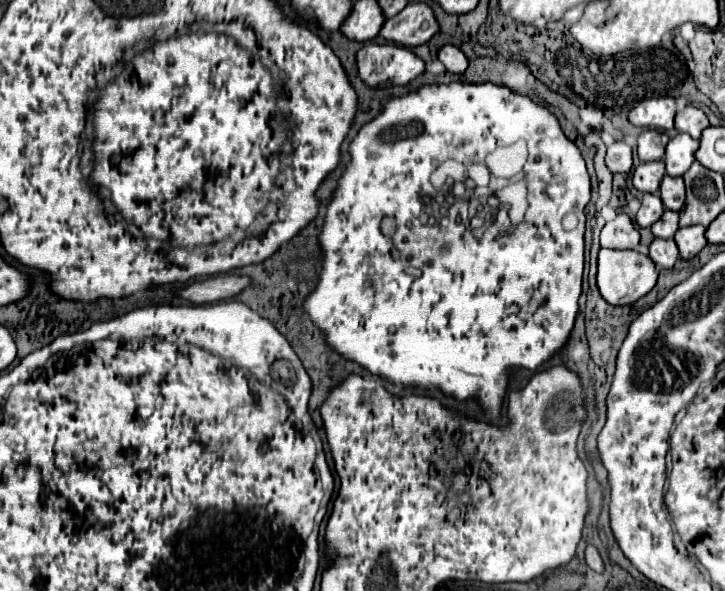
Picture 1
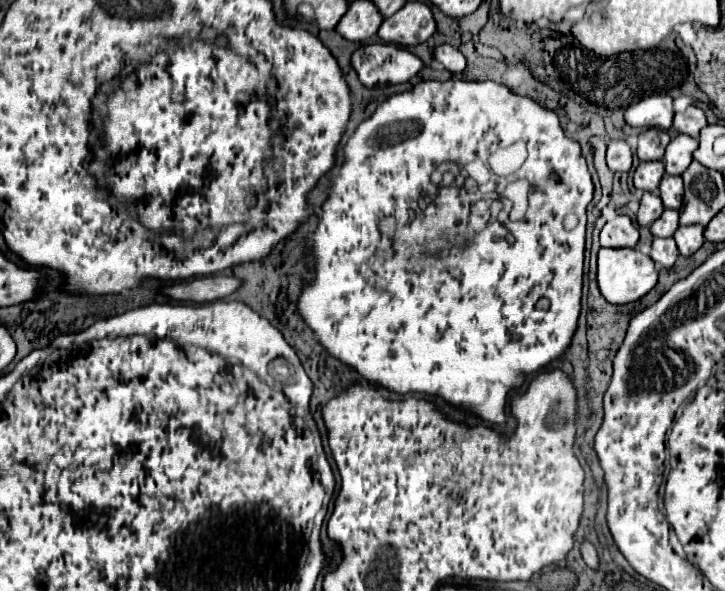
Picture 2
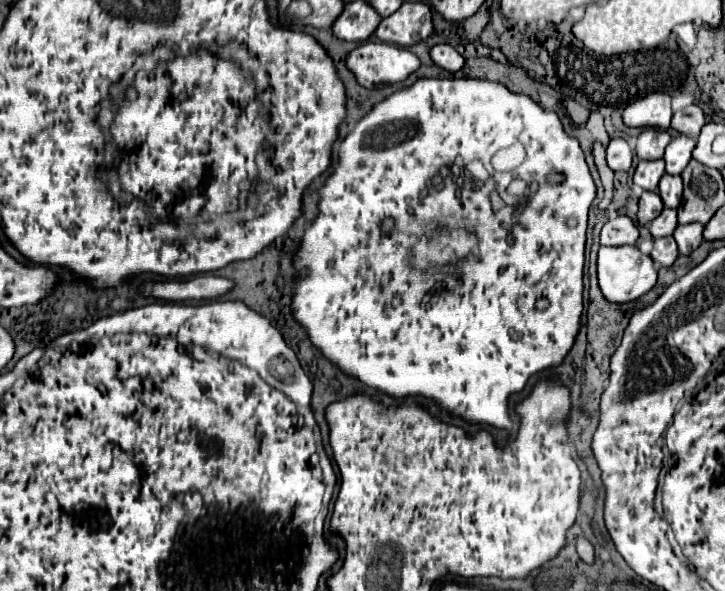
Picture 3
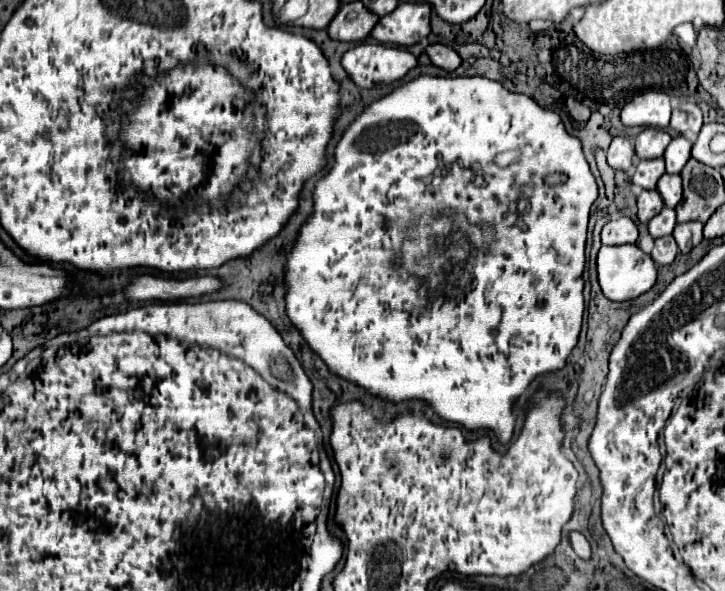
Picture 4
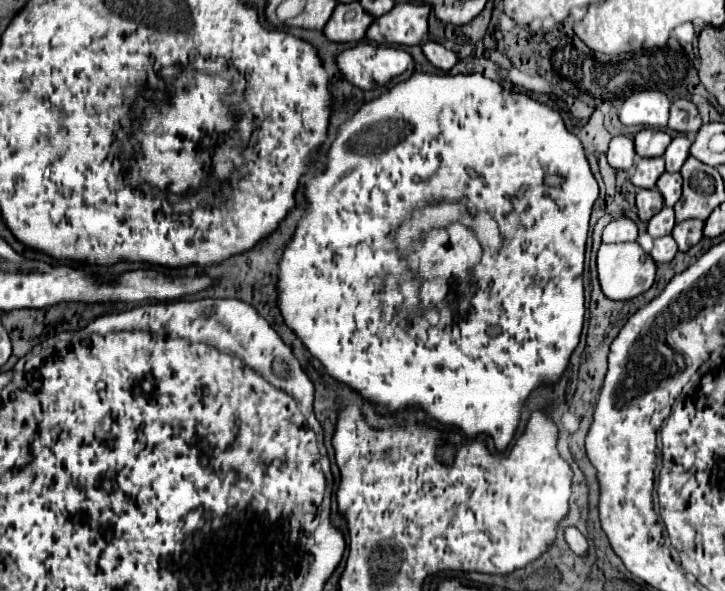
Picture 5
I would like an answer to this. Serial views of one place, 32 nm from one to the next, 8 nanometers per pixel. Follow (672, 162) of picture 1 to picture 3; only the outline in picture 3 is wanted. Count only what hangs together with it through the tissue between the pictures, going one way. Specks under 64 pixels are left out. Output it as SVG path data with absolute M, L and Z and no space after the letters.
M676 136L676 138L668 144L666 154L664 154L666 172L668 172L668 174L680 174L680 172L686 168L686 164L690 162L694 146L696 146L696 142L690 140L688 136Z

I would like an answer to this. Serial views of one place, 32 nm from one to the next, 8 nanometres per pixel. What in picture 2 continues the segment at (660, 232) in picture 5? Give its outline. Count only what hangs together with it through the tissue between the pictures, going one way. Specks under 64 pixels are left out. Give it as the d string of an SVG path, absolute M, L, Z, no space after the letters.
M664 210L658 220L650 224L650 232L656 238L668 238L676 232L678 228L678 210Z

